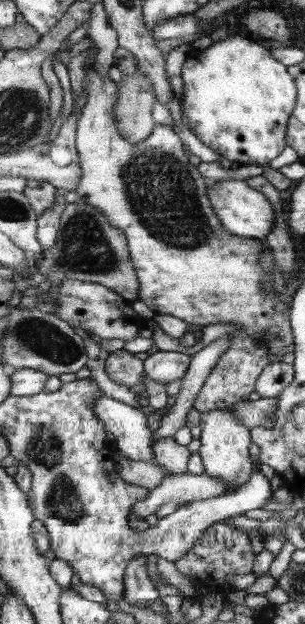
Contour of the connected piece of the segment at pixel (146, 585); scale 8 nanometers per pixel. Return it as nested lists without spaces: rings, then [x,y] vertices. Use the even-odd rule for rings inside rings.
[[[138,555],[130,561],[124,576],[123,599],[133,607],[149,607],[159,598],[156,586],[147,575],[147,555]]]

